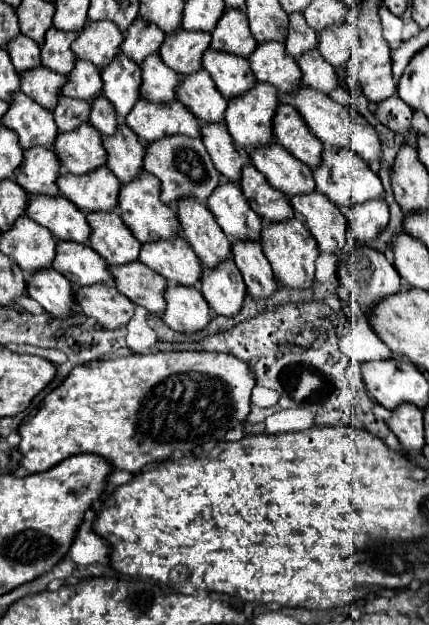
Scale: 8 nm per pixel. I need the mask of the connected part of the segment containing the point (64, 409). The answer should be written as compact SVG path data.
M150 352L150 354L132 354L132 356L126 356L126 358L94 360L90 364L76 366L70 372L70 376L46 396L46 400L40 406L40 410L34 416L28 416L20 424L18 432L22 436L22 442L16 448L18 452L22 452L22 462L20 464L24 468L28 468L30 472L46 472L46 470L54 468L56 464L60 464L62 460L66 460L70 456L88 452L88 454L98 454L98 456L110 460L116 470L128 470L128 472L136 474L140 470L144 470L146 466L154 464L154 462L168 460L174 450L190 450L190 448L194 450L196 446L202 446L206 442L206 434L208 434L208 440L222 440L228 430L232 430L238 424L242 424L246 420L246 416L250 414L250 392L252 392L254 386L256 386L256 378L254 378L254 374L250 374L248 364L238 360L232 354L222 354L222 352Z

